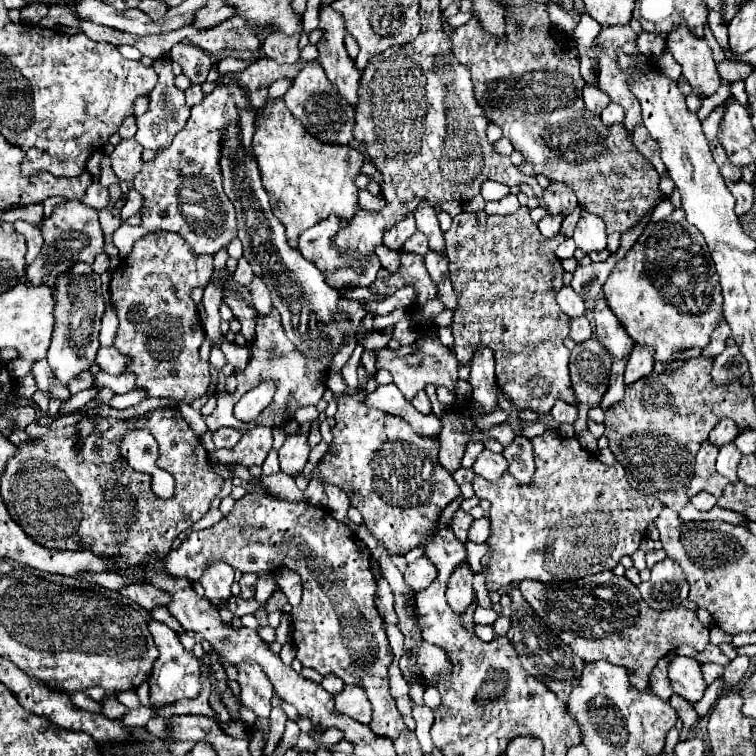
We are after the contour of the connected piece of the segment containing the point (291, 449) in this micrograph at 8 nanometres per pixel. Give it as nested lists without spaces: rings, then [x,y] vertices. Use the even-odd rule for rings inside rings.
[[[302,424],[298,434],[288,434],[284,446],[278,450],[280,470],[292,478],[298,476],[308,462],[308,454],[310,454],[310,446],[306,444],[308,428],[310,424]]]

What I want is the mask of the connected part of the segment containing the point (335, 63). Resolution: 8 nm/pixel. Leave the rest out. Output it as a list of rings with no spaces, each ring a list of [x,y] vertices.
[[[322,6],[320,10],[320,28],[324,30],[324,38],[316,44],[318,46],[318,62],[322,64],[328,80],[338,90],[342,98],[348,100],[350,106],[358,106],[358,82],[360,70],[356,62],[348,56],[344,48],[344,20],[340,12],[330,6]]]

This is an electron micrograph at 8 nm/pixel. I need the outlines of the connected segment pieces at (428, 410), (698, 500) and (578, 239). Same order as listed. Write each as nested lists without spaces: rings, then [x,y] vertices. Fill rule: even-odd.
[[[420,390],[420,392],[416,394],[416,398],[412,400],[412,406],[414,406],[418,412],[422,412],[422,414],[432,414],[432,404],[430,404],[430,398],[426,396],[424,390]]]
[[[700,492],[700,494],[692,496],[690,502],[692,502],[698,510],[710,510],[710,508],[716,504],[716,498],[714,498],[712,494],[708,494],[708,492]]]
[[[582,212],[582,218],[576,224],[574,230],[574,242],[580,250],[584,250],[586,254],[590,252],[600,252],[606,250],[606,230],[604,230],[604,222],[588,212]]]

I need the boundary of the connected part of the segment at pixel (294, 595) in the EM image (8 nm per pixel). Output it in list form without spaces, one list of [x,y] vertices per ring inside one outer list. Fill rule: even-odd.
[[[280,568],[274,572],[276,584],[284,590],[284,594],[288,596],[288,602],[292,606],[296,606],[300,602],[300,576],[294,570],[288,568]]]

